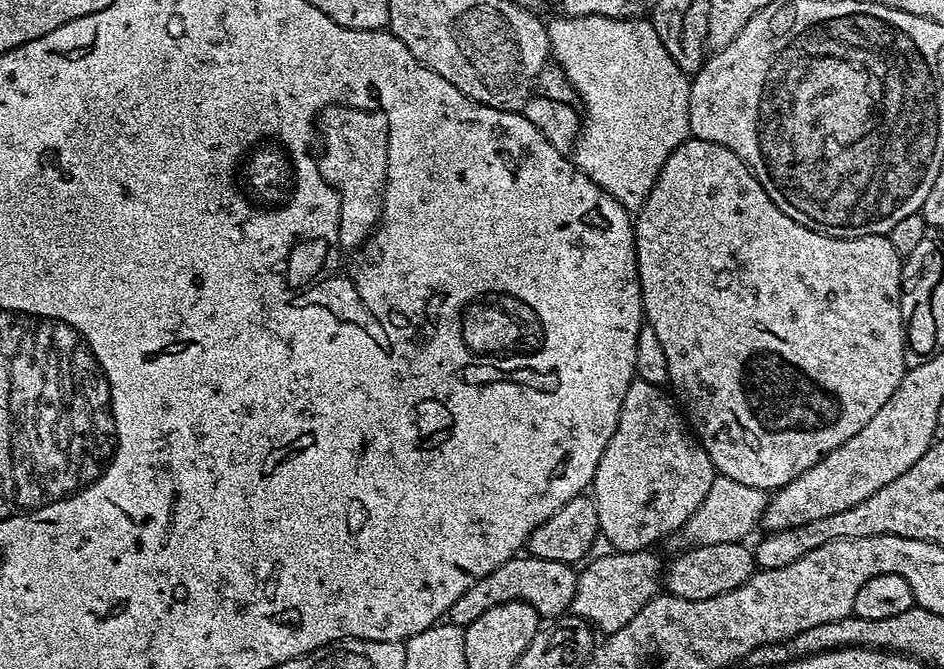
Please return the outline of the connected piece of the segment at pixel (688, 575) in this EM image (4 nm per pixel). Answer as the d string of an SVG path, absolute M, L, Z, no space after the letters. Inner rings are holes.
M718 542L717 544L697 544L689 547L689 552L667 561L662 580L667 591L678 598L701 600L702 598L718 598L718 594L726 594L738 586L745 584L757 571L756 557L747 543Z

